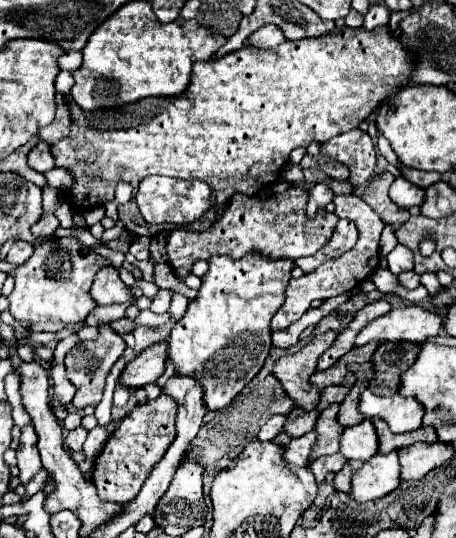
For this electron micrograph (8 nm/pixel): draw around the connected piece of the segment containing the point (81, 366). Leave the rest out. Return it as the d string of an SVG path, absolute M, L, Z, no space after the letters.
M100 325L100 337L96 341L82 341L78 343L68 355L66 355L66 371L68 371L68 379L72 381L72 385L78 389L74 399L72 399L72 405L76 409L84 409L86 405L98 405L100 399L102 399L102 391L104 391L104 385L106 385L106 375L110 373L112 365L118 361L118 357L122 355L122 351L126 349L126 343L124 339L114 333L110 329L110 325Z

